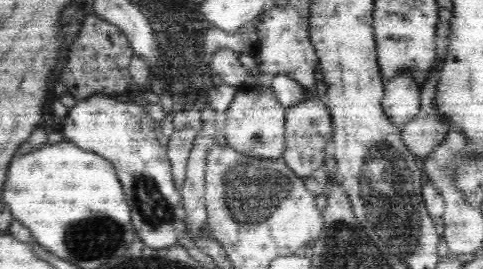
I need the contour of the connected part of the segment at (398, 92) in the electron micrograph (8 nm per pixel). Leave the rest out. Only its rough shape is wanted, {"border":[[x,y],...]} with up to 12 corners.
{"border":[[408,71],[384,81],[382,108],[401,127],[418,114]]}

